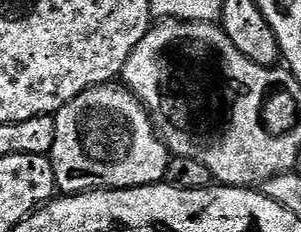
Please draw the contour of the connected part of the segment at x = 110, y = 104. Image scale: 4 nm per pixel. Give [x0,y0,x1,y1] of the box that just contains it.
[49,83,171,194]

